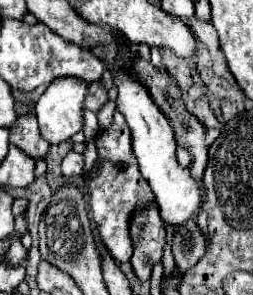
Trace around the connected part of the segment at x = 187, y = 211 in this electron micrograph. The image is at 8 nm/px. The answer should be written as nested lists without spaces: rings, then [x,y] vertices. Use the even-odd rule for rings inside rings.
[[[117,73],[115,85],[119,89],[117,109],[123,113],[123,117],[127,119],[127,125],[131,129],[131,137],[133,137],[131,143],[133,143],[133,153],[139,161],[139,171],[155,193],[155,203],[159,207],[159,215],[161,215],[163,223],[169,225],[173,231],[177,231],[187,221],[197,217],[197,213],[203,205],[203,185],[191,175],[189,167],[181,167],[177,163],[177,155],[175,155],[177,145],[175,145],[171,125],[159,113],[157,105],[153,103],[153,99],[147,93],[147,89],[141,83],[127,77],[125,73]]]

